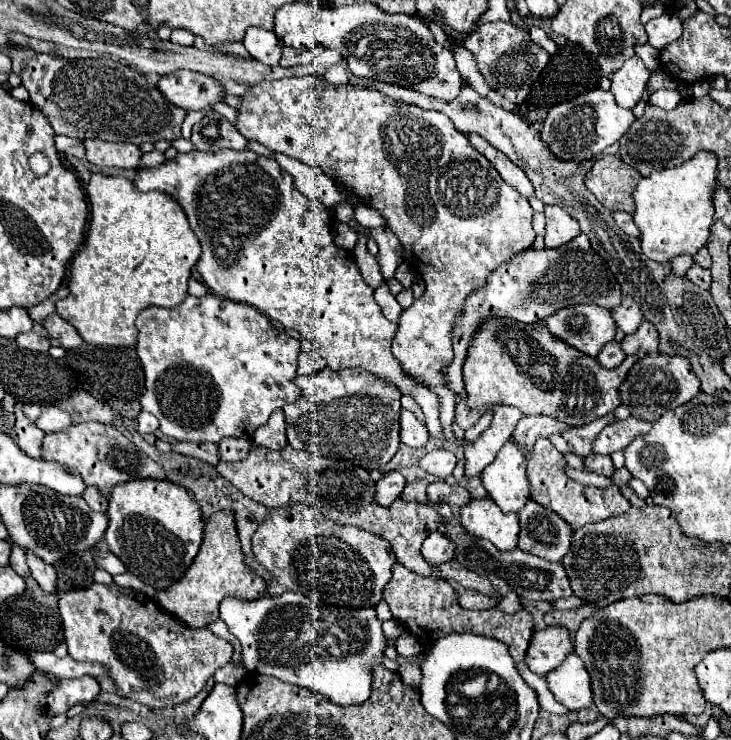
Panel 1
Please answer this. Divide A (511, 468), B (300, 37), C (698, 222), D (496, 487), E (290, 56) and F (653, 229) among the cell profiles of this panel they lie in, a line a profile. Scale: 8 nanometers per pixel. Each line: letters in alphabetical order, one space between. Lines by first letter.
A D
B
C F
E

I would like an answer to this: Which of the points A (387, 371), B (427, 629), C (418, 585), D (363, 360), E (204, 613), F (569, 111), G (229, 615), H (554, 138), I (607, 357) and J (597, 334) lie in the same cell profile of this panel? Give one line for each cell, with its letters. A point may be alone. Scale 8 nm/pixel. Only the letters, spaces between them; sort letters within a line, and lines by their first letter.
A D
B C
E
F H
G
I
J

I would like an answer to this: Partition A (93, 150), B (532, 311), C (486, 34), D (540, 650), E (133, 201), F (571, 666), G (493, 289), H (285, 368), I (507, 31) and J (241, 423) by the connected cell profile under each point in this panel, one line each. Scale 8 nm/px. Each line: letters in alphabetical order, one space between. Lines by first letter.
A
B G
C I
D
E
F
H J

